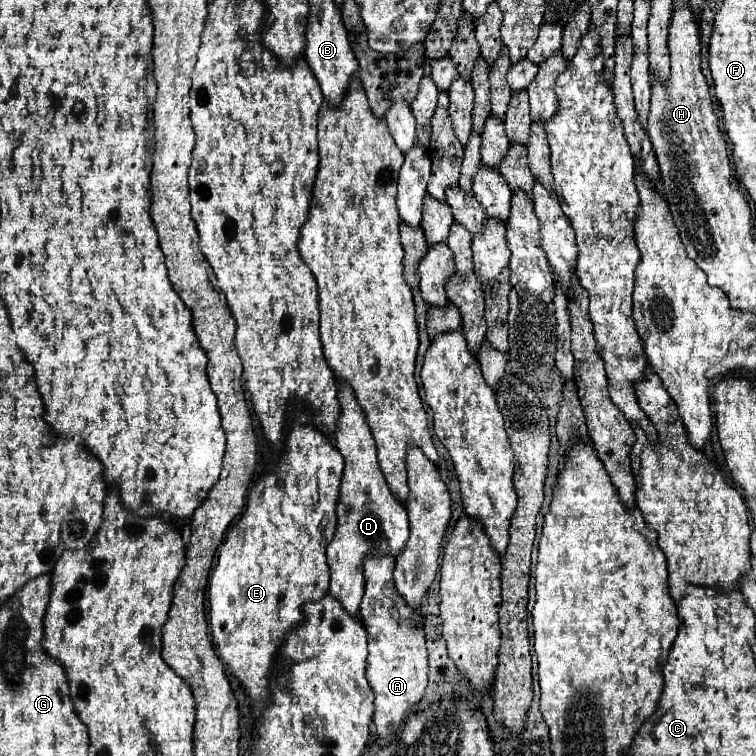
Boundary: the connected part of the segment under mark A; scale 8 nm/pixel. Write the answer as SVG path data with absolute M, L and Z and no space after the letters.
M366 557L364 559L364 577L366 577L366 593L360 603L360 615L364 619L364 627L368 631L368 667L366 679L376 695L374 717L376 733L380 739L392 737L410 707L418 705L424 697L424 689L428 683L428 655L424 645L424 631L414 625L414 613L400 599L394 579L392 579L392 557Z

